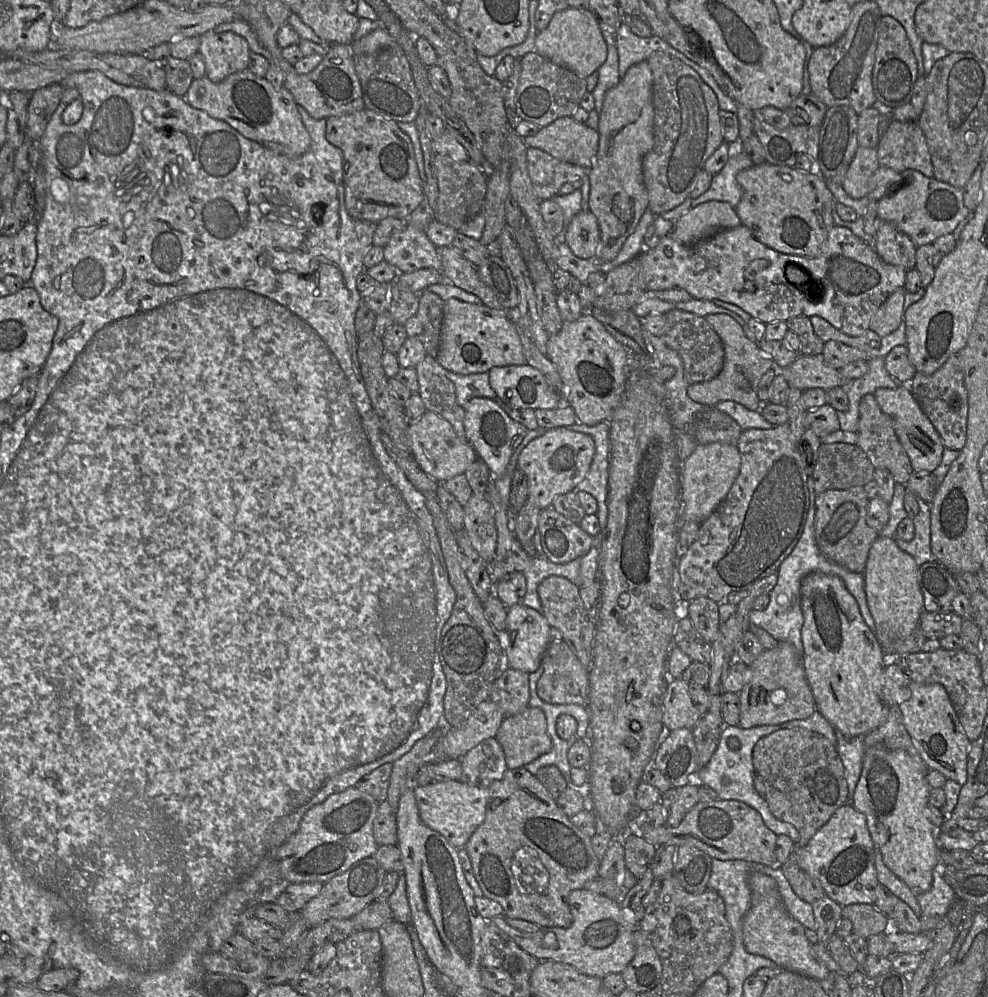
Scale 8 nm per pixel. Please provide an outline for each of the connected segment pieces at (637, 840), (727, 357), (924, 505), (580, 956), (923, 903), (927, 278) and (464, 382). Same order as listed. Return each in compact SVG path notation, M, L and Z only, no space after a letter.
M628 833L623 843L625 866L637 879L650 868L656 847L642 836Z
M710 314L704 317L720 337L724 346L724 365L720 373L711 380L690 384L688 396L695 402L715 406L721 401L735 401L747 409L759 411L761 404L758 398L758 387L762 376L775 368L774 361L765 355L759 344L751 342L741 325L725 314Z
M916 497L920 510L917 515L912 518L914 523L914 537L911 541L895 539L898 547L910 554L921 566L927 562L936 561L931 550L931 513L930 504L923 499Z
M585 888L571 891L568 904L573 916L573 922L568 928L549 927L528 933L507 924L503 916L496 916L491 922L539 961L553 960L565 963L585 975L600 979L610 973L622 973L634 958L633 931L638 925L632 925L625 919L618 900Z
M937 866L933 871L933 882L930 890L916 895L921 908L921 916L944 917L957 901L961 901L944 879L944 874L947 874L948 869Z
M950 233L938 237L930 244L917 247L915 269L920 274L922 288L926 288L932 282L940 261L956 245L957 240L953 233Z
M446 371L446 375L455 386L456 400L464 407L474 397L484 397L491 400L499 399L496 392L490 385L488 372L473 374L458 374Z

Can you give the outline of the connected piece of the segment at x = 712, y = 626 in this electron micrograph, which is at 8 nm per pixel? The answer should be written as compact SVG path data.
M699 597L687 605L689 619L703 639L712 644L720 633L719 604L707 597Z

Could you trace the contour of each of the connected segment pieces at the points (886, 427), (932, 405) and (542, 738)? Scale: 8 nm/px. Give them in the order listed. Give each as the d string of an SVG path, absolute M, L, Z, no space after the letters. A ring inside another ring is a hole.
M872 394L864 395L859 403L857 444L866 454L875 469L888 470L895 483L905 485L914 472L904 448L894 431L891 419L879 408Z
M951 355L934 373L917 373L910 383L901 385L908 385L921 410L940 435L944 447L960 451L967 438L968 393L959 356Z
M538 707L505 716L495 738L504 751L507 769L524 767L552 748L546 716Z

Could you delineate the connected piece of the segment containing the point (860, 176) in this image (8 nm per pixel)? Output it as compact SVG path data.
M859 146L842 182L845 192L854 199L866 197L869 179L879 167L877 148Z

